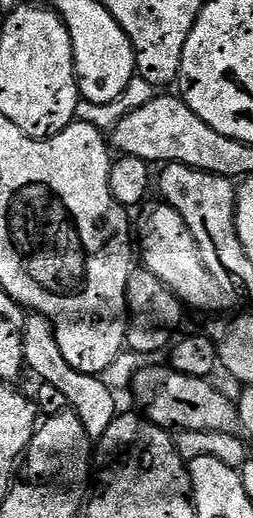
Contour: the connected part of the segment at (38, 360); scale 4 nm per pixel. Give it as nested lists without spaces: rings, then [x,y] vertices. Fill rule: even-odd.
[[[31,314],[25,318],[24,359],[27,370],[34,372],[37,380],[57,388],[66,396],[69,408],[78,415],[88,437],[98,441],[118,415],[115,399],[117,396],[112,389],[104,385],[99,376],[78,372],[66,362],[51,323],[40,314]]]

